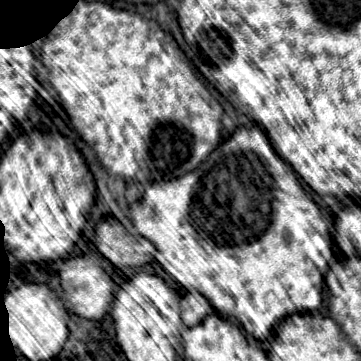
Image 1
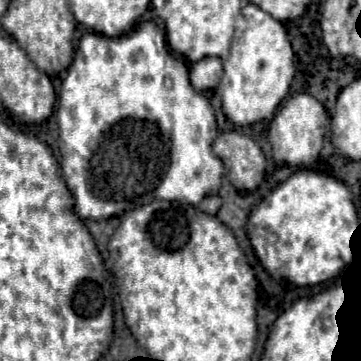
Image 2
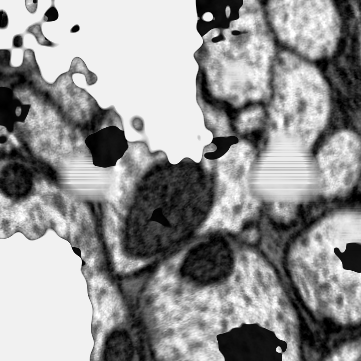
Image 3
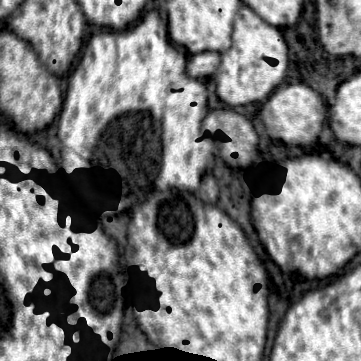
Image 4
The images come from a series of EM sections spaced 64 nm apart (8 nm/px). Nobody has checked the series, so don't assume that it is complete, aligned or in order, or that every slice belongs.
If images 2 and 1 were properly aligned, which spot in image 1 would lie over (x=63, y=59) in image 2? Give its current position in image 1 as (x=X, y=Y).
(x=334, y=277)

